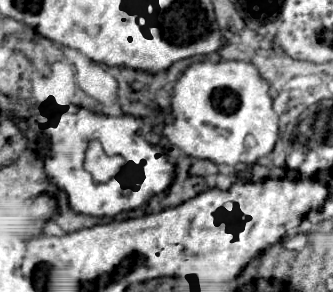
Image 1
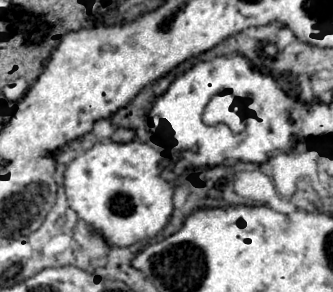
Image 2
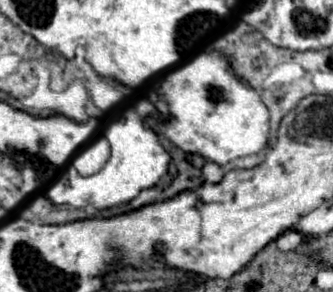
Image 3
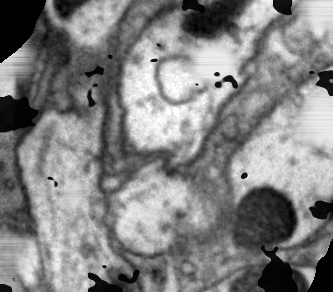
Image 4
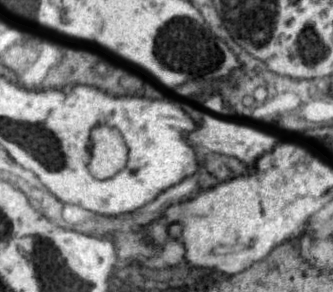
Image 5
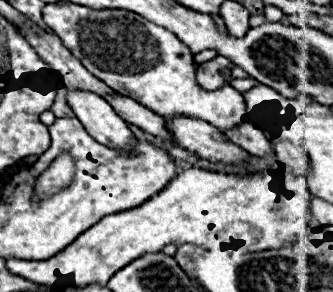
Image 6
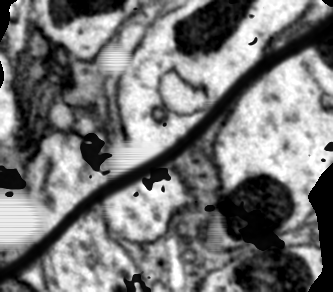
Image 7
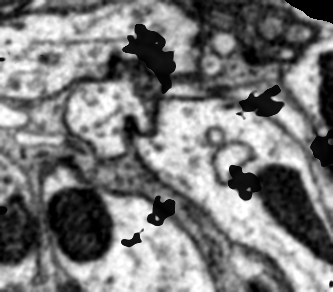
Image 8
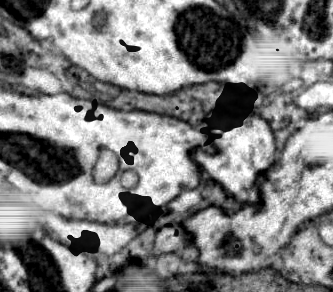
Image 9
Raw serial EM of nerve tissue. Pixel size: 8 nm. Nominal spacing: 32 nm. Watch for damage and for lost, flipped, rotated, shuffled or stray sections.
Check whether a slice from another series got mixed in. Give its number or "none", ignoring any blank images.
6

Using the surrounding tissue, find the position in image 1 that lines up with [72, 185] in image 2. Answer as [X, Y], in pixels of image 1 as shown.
[268, 135]

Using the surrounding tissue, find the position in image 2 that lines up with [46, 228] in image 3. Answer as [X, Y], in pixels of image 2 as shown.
[241, 25]

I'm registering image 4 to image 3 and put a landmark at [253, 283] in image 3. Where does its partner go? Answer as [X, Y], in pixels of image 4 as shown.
[0, 171]

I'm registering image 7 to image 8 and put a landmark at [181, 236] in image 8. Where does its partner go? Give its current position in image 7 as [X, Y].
[242, 101]

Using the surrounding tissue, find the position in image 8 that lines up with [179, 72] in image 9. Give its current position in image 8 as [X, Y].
[120, 205]

